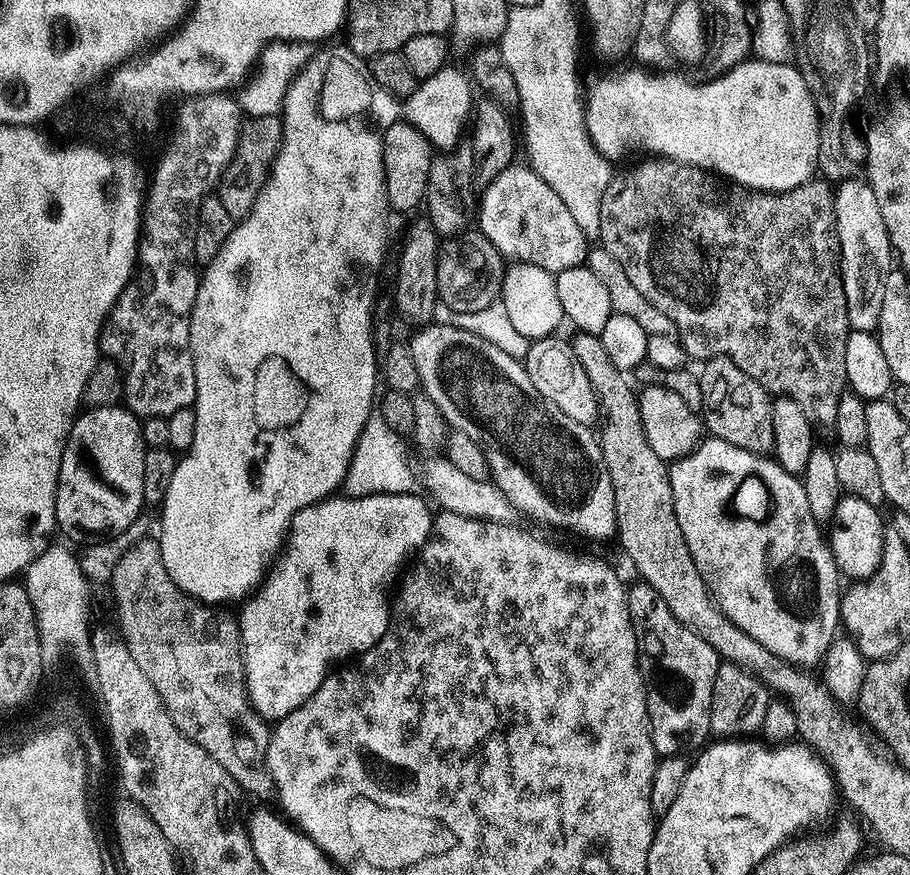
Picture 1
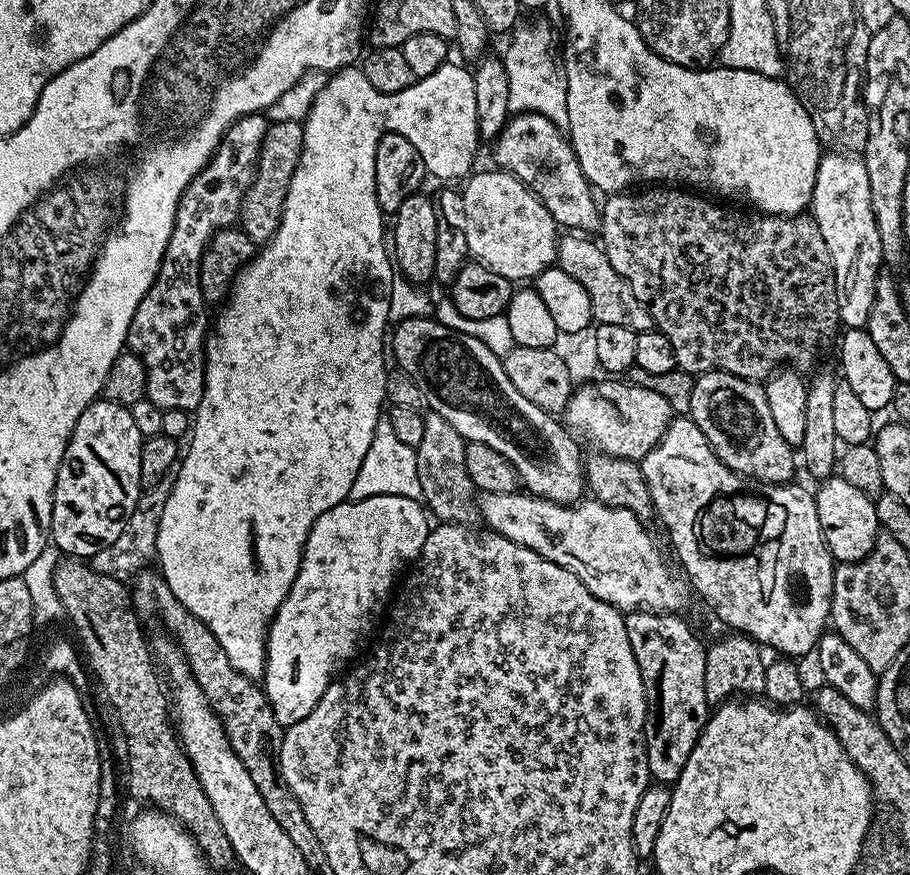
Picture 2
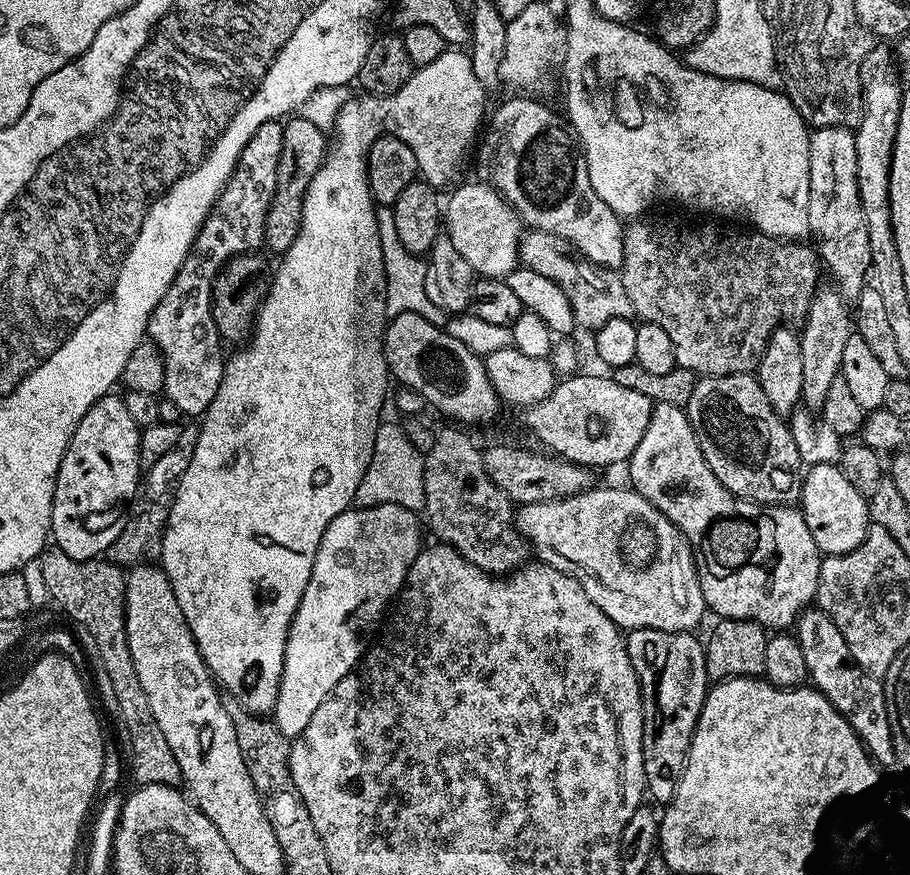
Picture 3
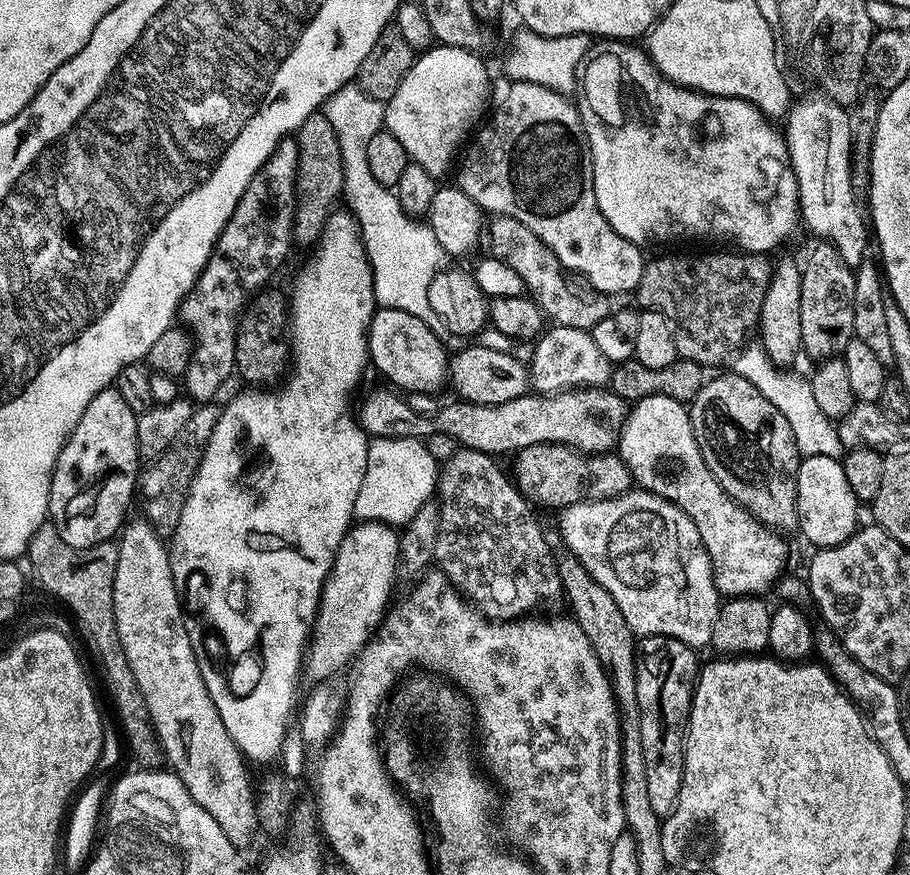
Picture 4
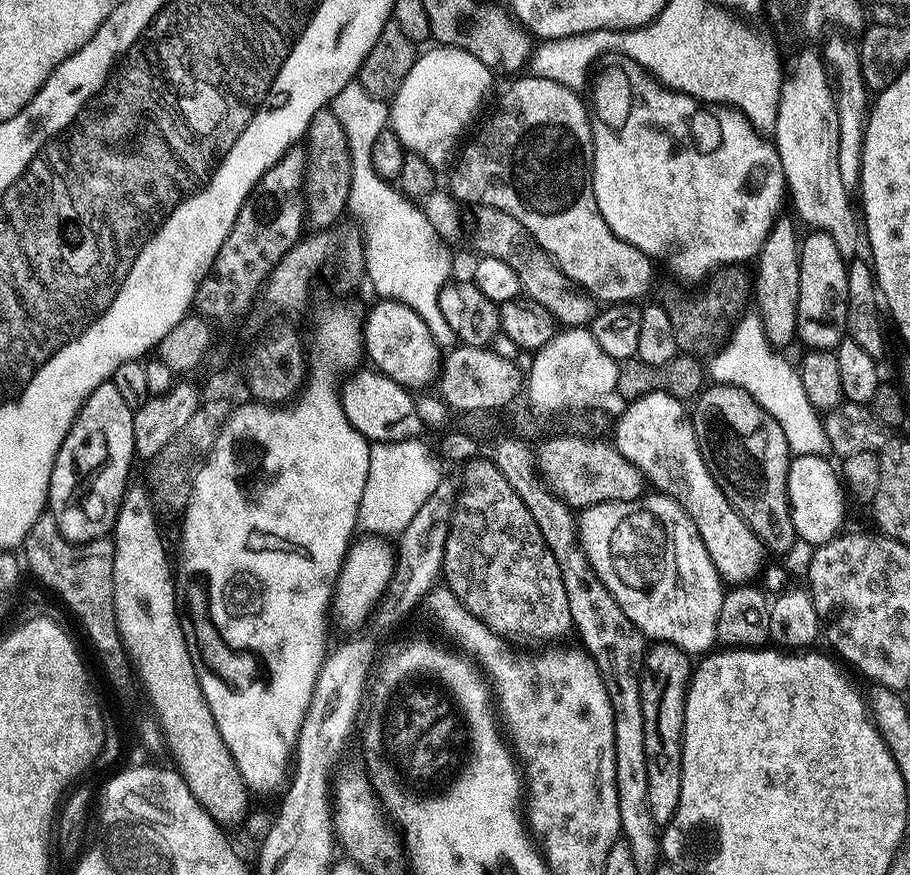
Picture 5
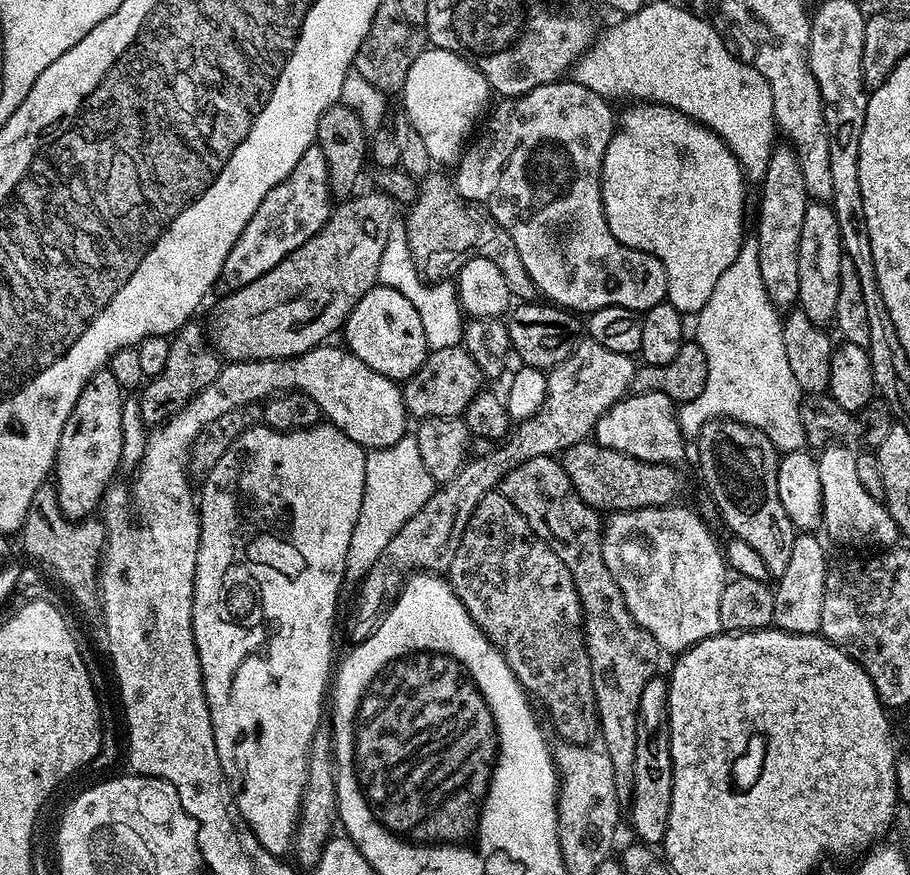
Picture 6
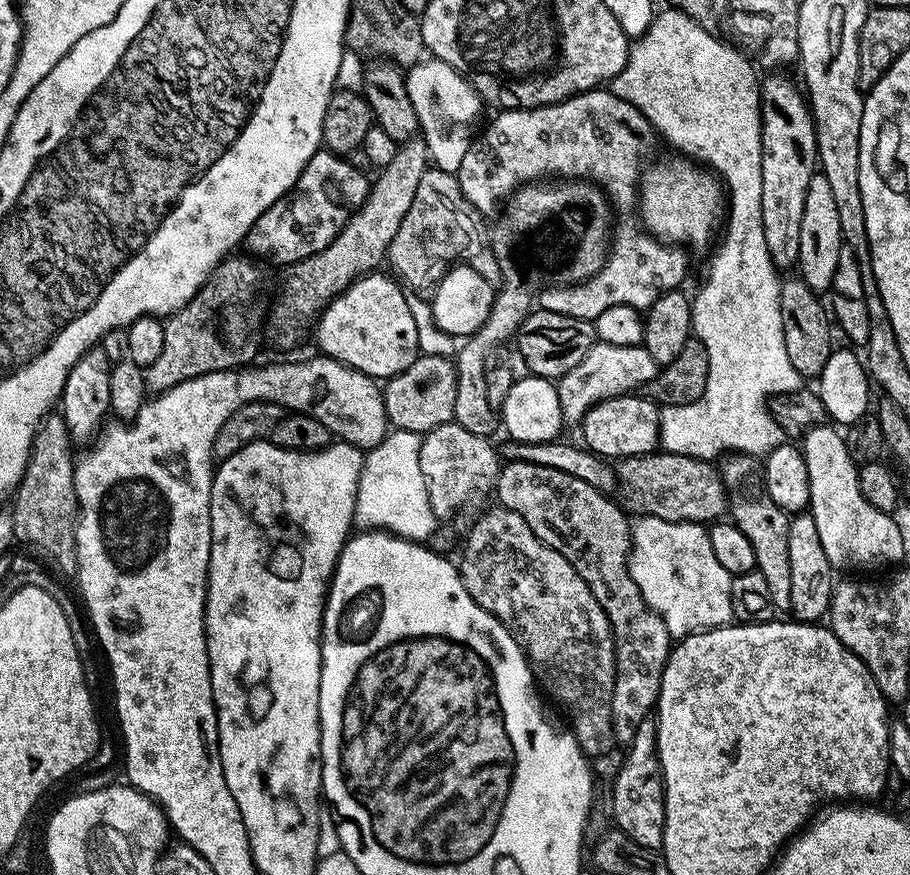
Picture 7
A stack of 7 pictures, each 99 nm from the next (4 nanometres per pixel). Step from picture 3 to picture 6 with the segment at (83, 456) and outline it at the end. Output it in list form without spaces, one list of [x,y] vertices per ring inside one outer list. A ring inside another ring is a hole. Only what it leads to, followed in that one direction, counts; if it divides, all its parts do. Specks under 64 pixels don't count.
[[[109,370],[95,372],[86,382],[62,430],[56,451],[54,487],[60,509],[69,520],[91,517],[101,507],[108,485],[122,468],[122,402],[126,395]]]

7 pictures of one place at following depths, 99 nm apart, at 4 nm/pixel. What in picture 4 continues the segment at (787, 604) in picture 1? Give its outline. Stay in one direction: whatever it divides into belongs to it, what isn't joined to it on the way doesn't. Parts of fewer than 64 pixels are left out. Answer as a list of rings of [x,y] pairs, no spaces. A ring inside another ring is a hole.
[[[651,396],[635,401],[620,431],[618,455],[630,470],[633,481],[643,491],[653,492],[655,496],[678,506],[678,510],[686,513],[694,526],[698,526],[698,534],[712,563],[712,578],[721,597],[760,596],[768,587],[769,591],[777,583],[785,571],[784,563],[788,560],[787,542],[780,537],[783,535],[779,531],[769,528],[761,520],[755,520],[741,504],[731,500],[726,490],[722,490],[722,486],[714,478],[714,474],[710,474],[694,438],[692,413],[685,405],[665,396]]]

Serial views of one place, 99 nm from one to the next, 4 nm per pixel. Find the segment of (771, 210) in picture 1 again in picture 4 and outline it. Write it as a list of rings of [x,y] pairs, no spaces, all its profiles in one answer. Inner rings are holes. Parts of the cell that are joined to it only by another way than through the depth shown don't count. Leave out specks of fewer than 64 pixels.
[[[743,250],[731,251],[732,252],[708,252],[705,256],[660,256],[657,260],[649,259],[647,263],[645,263],[644,273],[642,274],[634,293],[634,299],[637,300],[635,303],[639,305],[641,309],[662,314],[671,322],[672,329],[674,330],[674,342],[676,343],[676,355],[679,359],[698,362],[705,366],[720,364],[728,355],[731,357],[733,354],[739,353],[741,349],[745,347],[746,341],[744,341],[744,339],[746,339],[751,332],[753,335],[753,333],[757,331],[760,323],[760,311],[762,310],[762,298],[766,294],[774,268],[770,263],[770,260],[768,264],[769,257],[767,255],[758,252],[746,252]]]

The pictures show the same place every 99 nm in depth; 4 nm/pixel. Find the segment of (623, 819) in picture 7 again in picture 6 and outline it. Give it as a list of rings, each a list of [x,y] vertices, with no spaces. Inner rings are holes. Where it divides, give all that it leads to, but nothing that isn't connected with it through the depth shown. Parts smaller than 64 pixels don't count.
[[[657,674],[652,677],[650,682],[646,682],[645,689],[642,690],[642,702],[638,702],[638,751],[634,754],[634,790],[632,791],[632,798],[630,807],[627,809],[626,816],[632,819],[632,828],[636,831],[635,839],[643,842],[648,846],[663,845],[664,835],[666,834],[666,826],[670,822],[670,802],[672,801],[672,791],[674,790],[674,774],[672,773],[672,759],[670,758],[670,734],[668,733],[668,682],[663,675]]]

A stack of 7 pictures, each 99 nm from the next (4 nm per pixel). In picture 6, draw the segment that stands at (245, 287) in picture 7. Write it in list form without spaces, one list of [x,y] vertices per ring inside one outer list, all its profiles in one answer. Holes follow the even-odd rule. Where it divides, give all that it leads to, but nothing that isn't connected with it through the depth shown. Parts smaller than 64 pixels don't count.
[[[189,322],[176,331],[171,337],[171,342],[170,355],[166,358],[162,374],[151,377],[138,392],[142,418],[148,426],[165,424],[175,412],[187,406],[202,389],[210,386],[210,382],[218,378],[222,367],[220,353],[212,347],[207,331],[201,325],[199,328],[196,322]]]

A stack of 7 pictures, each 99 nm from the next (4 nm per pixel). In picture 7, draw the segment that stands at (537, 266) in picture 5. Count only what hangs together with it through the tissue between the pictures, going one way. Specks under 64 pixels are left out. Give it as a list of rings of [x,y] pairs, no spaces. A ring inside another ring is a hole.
[[[429,166],[422,174],[422,182],[418,182],[414,202],[410,202],[410,210],[406,210],[398,234],[394,234],[394,242],[390,242],[387,263],[400,271],[399,279],[409,289],[431,289],[440,283],[450,266],[476,262],[486,252],[486,240],[480,237],[480,224],[476,219],[478,213],[462,194],[455,175]]]

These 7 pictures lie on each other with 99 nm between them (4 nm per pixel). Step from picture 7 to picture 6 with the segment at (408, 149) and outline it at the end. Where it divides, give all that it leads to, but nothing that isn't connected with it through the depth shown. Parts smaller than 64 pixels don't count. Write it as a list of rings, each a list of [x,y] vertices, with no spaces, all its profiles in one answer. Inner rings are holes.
[[[371,190],[365,196],[361,194],[353,195],[351,198],[339,201],[333,207],[330,218],[326,222],[326,226],[322,226],[322,230],[318,230],[318,234],[314,234],[314,238],[310,238],[306,242],[302,242],[302,246],[298,246],[298,250],[294,250],[286,258],[282,258],[282,262],[278,262],[278,266],[274,266],[274,270],[270,270],[266,274],[262,274],[262,278],[258,278],[254,282],[250,282],[246,286],[229,291],[228,297],[225,298],[224,304],[220,304],[216,308],[216,313],[209,318],[206,323],[206,331],[208,339],[212,342],[212,347],[220,353],[225,361],[235,362],[237,360],[291,360],[297,356],[301,356],[303,352],[309,352],[312,348],[319,348],[321,344],[329,339],[331,332],[339,333],[343,329],[344,322],[354,310],[354,306],[358,306],[360,299],[366,293],[377,287],[378,284],[378,264],[382,259],[383,250],[386,248],[386,242],[392,236],[392,229],[397,223],[396,211],[397,205],[391,196],[387,196],[382,190]]]

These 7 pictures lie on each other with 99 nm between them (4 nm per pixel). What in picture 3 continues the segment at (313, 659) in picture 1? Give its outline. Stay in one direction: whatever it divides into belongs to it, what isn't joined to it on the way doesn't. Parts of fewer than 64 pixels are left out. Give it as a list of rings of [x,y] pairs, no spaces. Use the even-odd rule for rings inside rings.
[[[379,504],[369,508],[347,508],[330,522],[330,526],[326,526],[326,534],[322,534],[322,542],[314,558],[310,582],[306,582],[306,590],[302,590],[302,602],[298,602],[298,610],[290,622],[286,638],[282,678],[274,709],[274,723],[282,735],[289,738],[300,736],[314,710],[326,702],[330,690],[334,690],[334,686],[338,686],[338,682],[342,682],[342,678],[346,678],[346,674],[350,674],[363,660],[386,609],[404,587],[410,566],[420,553],[420,524],[422,528],[421,517],[411,508]]]

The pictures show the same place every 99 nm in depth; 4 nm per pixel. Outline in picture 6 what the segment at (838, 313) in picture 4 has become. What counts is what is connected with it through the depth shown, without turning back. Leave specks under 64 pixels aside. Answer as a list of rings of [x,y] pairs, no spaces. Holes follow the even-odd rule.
[[[810,202],[806,206],[806,214],[802,218],[802,238],[798,238],[798,308],[804,312],[810,322],[828,326],[835,321],[838,310],[838,286],[842,274],[842,258],[844,257],[842,242],[838,234],[838,218],[834,218],[834,210],[828,202]]]

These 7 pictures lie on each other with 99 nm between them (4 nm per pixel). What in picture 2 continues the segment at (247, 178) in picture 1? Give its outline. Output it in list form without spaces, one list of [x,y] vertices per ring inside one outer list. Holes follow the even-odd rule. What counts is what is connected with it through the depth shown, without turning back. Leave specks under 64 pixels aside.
[[[291,120],[277,124],[269,123],[266,138],[262,138],[260,157],[256,163],[256,176],[252,179],[252,185],[246,190],[238,217],[240,231],[246,233],[257,246],[267,244],[278,230],[286,202],[286,190],[290,186],[290,178],[294,178],[298,158],[302,154],[303,137],[303,123],[299,120]]]

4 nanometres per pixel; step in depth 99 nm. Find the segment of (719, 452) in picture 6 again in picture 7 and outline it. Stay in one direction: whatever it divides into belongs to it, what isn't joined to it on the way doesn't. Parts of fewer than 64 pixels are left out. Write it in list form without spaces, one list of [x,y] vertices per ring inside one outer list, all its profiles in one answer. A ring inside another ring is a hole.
[[[728,454],[719,461],[718,471],[724,487],[728,490],[728,512],[730,513],[731,523],[738,526],[738,530],[742,530],[742,534],[746,534],[746,538],[750,538],[750,546],[754,546],[754,558],[756,559],[756,571],[762,574],[762,578],[766,578],[766,586],[770,590],[770,602],[776,607],[777,613],[784,614],[790,609],[790,553],[788,545],[788,521],[790,519],[789,513],[782,511],[774,502],[774,498],[770,498],[770,494],[764,485],[764,469],[761,461],[754,456],[745,456],[743,454]]]

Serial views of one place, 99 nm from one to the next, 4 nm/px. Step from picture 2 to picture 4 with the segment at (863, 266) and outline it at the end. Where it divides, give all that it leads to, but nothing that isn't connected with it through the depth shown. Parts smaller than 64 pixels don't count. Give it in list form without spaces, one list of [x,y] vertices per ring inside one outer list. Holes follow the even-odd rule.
[[[819,99],[804,100],[789,111],[786,117],[788,161],[800,188],[803,227],[820,236],[816,238],[821,241],[832,244],[842,254],[842,262],[855,270],[865,260],[868,244],[870,248],[870,228],[862,208],[860,213],[856,205],[857,193],[852,187],[852,120],[837,101]]]

